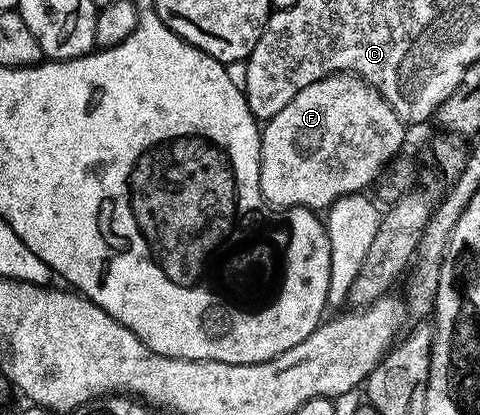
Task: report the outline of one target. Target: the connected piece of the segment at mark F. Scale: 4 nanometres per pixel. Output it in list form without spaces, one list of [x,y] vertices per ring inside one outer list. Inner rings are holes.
[[[332,74],[330,77],[324,77],[314,84],[307,85],[306,88],[302,88],[281,112],[276,113],[263,125],[261,129],[259,168],[259,186],[262,188],[262,194],[270,206],[280,210],[292,209],[293,206],[326,210],[344,195],[357,194],[369,189],[378,180],[388,164],[403,151],[401,148],[406,140],[406,130],[408,130],[407,125],[390,108],[387,100],[367,82],[353,74]]]

